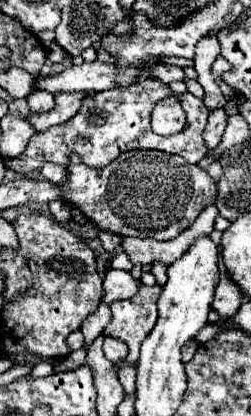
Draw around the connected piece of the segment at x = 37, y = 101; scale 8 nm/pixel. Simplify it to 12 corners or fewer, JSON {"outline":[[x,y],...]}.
{"outline":[[48,91],[28,95],[30,111],[48,111],[54,95]]}

